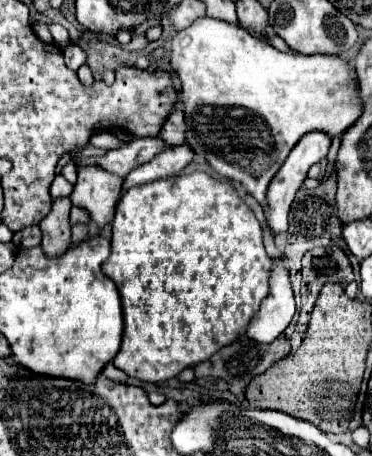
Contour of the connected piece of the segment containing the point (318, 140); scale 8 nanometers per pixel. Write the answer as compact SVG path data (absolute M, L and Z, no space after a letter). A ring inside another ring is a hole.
M313 130L313 132L307 132L301 136L301 140L293 146L291 154L287 156L283 168L275 174L275 178L271 180L269 184L269 192L267 192L267 202L269 202L269 210L267 210L267 222L269 222L269 228L273 230L273 234L279 234L279 232L285 232L287 230L287 214L289 214L289 206L297 194L297 190L303 186L303 180L307 178L307 172L313 164L321 162L327 158L327 152L329 152L329 146L331 146L331 136L327 132L319 132L319 130Z

